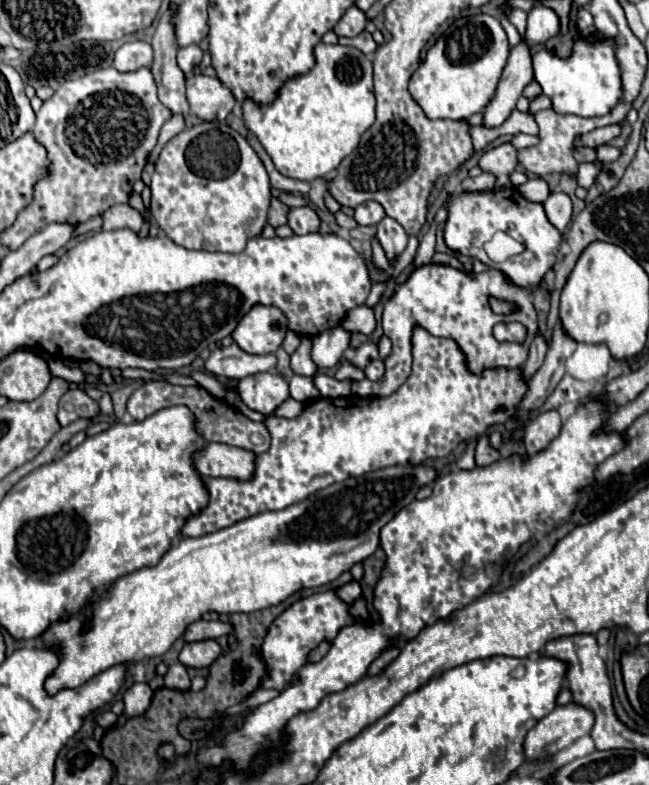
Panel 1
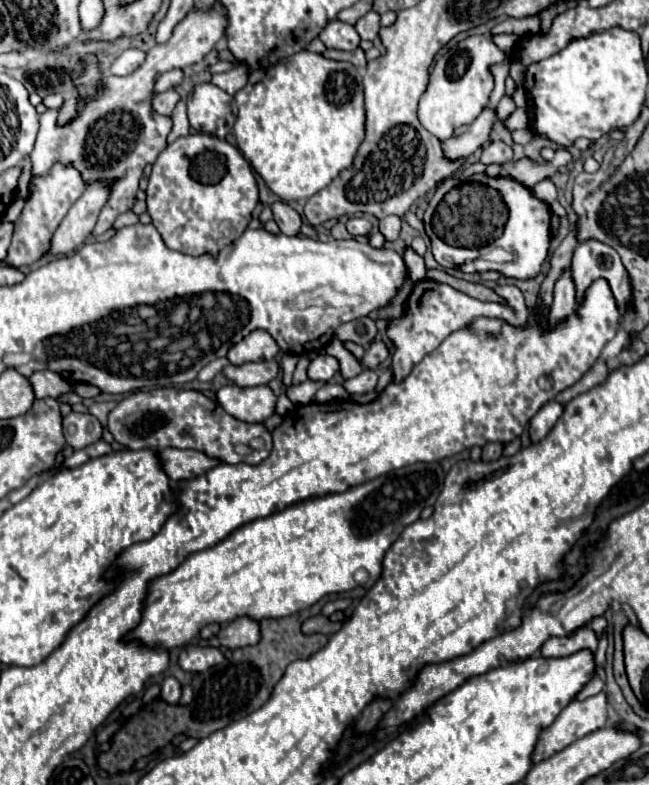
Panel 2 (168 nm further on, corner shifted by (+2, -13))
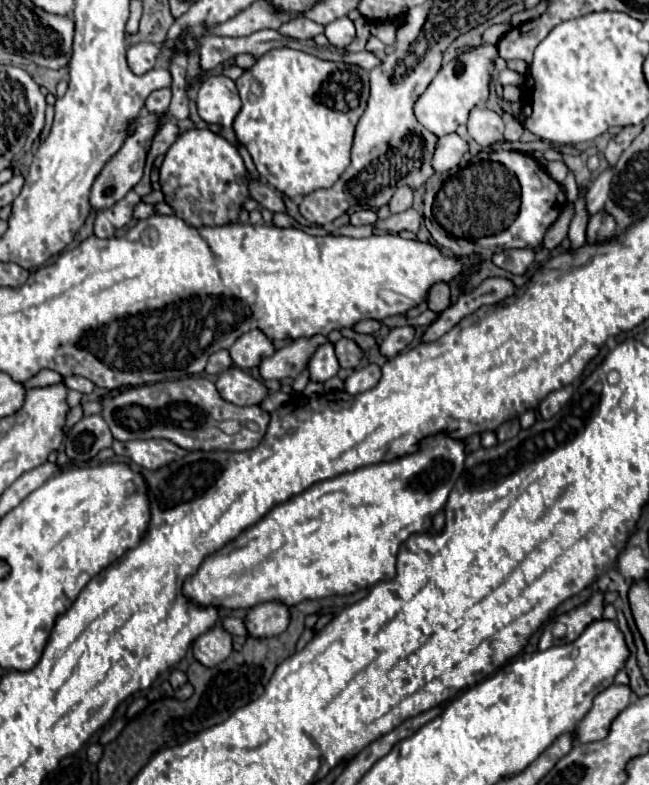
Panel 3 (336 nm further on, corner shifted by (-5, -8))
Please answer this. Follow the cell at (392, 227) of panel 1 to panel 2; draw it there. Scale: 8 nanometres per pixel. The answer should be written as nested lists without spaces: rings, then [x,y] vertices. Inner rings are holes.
[[[392,215],[380,219],[380,233],[382,233],[388,241],[396,239],[398,233],[400,233],[400,221],[402,221],[400,217],[392,217]]]

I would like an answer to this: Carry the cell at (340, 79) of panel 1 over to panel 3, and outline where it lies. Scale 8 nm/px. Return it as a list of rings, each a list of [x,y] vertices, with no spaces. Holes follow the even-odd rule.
[[[277,48],[261,56],[249,70],[243,72],[243,76],[237,80],[237,90],[241,94],[243,108],[233,122],[233,130],[237,140],[251,154],[259,174],[289,198],[331,188],[349,166],[355,126],[365,112],[369,98],[369,72],[355,64],[327,62],[307,52]],[[251,86],[261,88],[257,102],[249,102],[247,98]]]

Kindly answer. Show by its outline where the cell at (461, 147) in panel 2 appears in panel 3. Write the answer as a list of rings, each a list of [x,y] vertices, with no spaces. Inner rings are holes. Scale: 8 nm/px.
[[[447,134],[447,136],[439,138],[437,148],[435,148],[435,156],[433,156],[435,172],[449,174],[451,170],[459,168],[459,162],[465,152],[469,152],[469,144],[459,134]]]

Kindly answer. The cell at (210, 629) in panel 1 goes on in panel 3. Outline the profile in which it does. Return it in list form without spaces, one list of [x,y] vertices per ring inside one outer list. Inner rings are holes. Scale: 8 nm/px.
[[[265,602],[253,606],[245,616],[245,626],[253,638],[273,638],[289,624],[289,608],[279,602]]]

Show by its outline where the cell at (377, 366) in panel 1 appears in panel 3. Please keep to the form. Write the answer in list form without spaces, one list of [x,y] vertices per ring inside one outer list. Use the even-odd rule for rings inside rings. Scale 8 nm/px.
[[[369,364],[365,368],[355,370],[347,380],[345,380],[345,390],[349,394],[361,394],[367,392],[371,388],[375,388],[375,384],[381,378],[381,368],[377,364]]]

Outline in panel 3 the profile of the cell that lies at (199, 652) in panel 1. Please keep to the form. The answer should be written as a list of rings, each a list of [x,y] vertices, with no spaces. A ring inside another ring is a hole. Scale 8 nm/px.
[[[213,626],[211,630],[201,634],[193,642],[191,650],[193,650],[195,660],[199,660],[203,666],[211,668],[211,666],[223,662],[233,652],[231,636],[221,626]]]

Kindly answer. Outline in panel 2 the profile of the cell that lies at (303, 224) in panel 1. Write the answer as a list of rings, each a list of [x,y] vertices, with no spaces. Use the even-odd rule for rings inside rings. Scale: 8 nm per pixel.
[[[276,201],[270,205],[270,209],[274,213],[274,221],[278,223],[278,227],[284,235],[298,235],[302,221],[300,221],[300,215],[290,205]]]

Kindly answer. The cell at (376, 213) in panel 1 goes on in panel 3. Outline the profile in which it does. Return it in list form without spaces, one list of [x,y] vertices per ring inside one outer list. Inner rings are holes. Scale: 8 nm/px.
[[[359,210],[351,214],[353,226],[373,226],[377,222],[377,214],[373,210]]]

